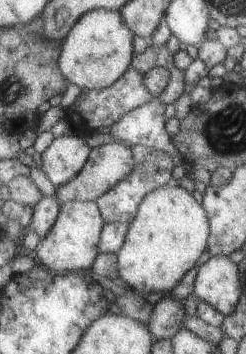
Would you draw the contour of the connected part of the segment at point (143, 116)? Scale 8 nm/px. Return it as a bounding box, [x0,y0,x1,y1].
[110,94,182,163]

